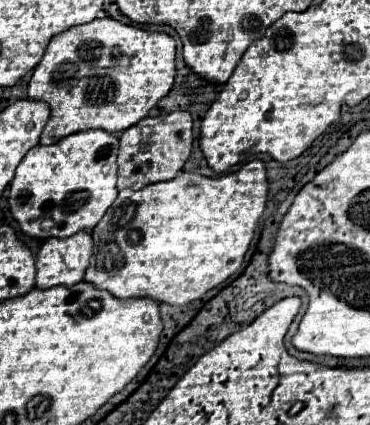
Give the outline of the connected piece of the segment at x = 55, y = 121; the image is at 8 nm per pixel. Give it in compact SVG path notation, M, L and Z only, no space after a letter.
M110 17L94 19L92 23L84 23L80 27L72 27L70 31L54 35L28 83L28 97L46 101L52 109L50 119L42 131L40 143L52 145L66 135L86 129L104 129L108 133L120 133L130 125L136 125L172 89L176 75L174 57L176 41L168 33L144 31L136 25L126 25Z

